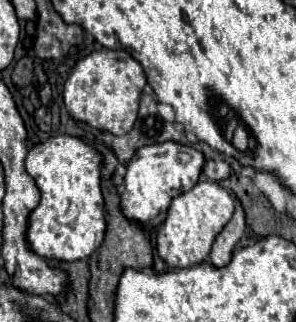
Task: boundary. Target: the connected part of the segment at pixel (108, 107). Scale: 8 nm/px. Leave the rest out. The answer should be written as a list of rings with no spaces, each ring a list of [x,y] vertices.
[[[100,49],[74,65],[64,83],[64,103],[74,121],[88,123],[112,135],[126,135],[137,120],[140,96],[146,84],[142,66],[126,51]]]

